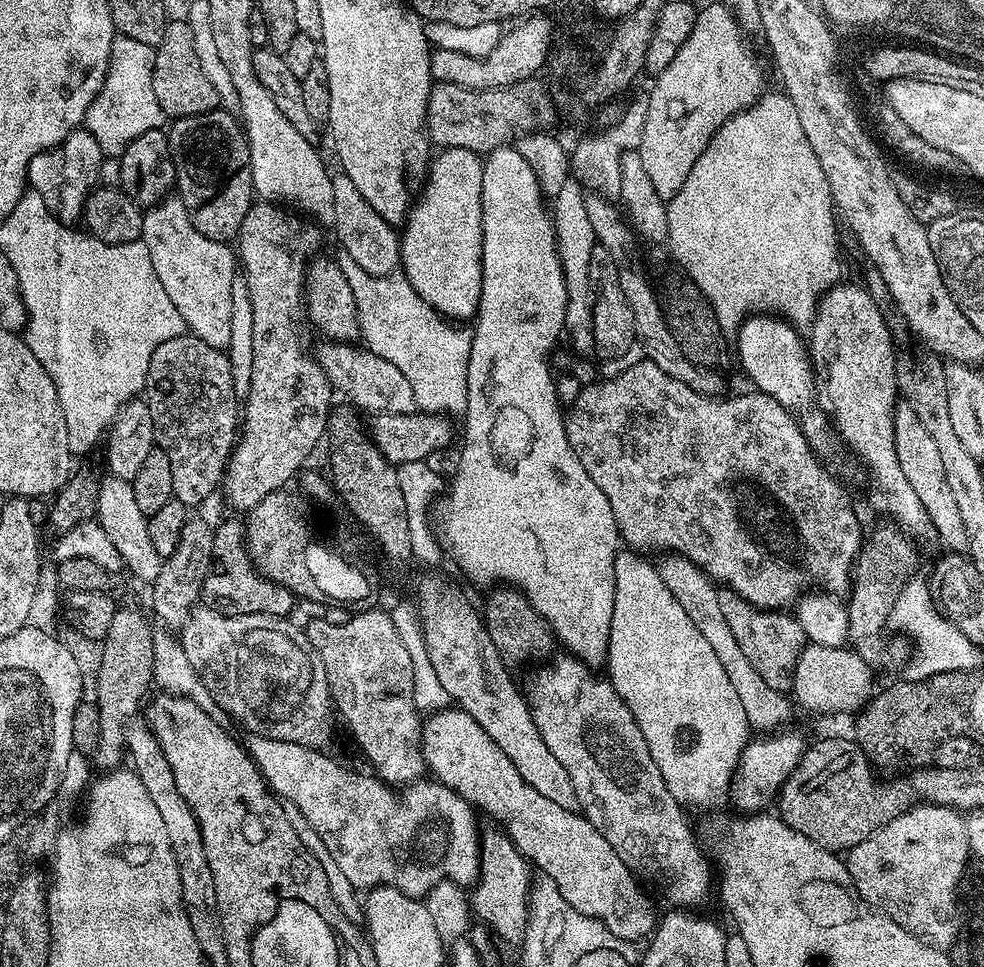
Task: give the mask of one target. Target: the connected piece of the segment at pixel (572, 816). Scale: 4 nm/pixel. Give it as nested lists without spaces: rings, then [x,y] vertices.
[[[447,706],[439,711],[433,711],[428,721],[423,721],[418,732],[420,752],[424,756],[424,763],[433,777],[439,779],[441,784],[447,784],[449,788],[455,788],[465,800],[473,802],[490,816],[497,816],[499,823],[505,832],[511,835],[512,841],[525,856],[533,858],[540,864],[544,864],[543,871],[551,875],[560,886],[560,893],[567,896],[570,906],[574,910],[585,911],[589,914],[604,916],[607,924],[612,924],[612,932],[628,932],[628,936],[639,941],[641,936],[647,937],[650,930],[655,929],[658,923],[658,911],[644,896],[640,896],[641,881],[634,878],[634,873],[622,862],[622,858],[616,856],[614,846],[598,834],[598,830],[585,818],[583,814],[571,812],[560,808],[558,802],[550,802],[550,798],[538,794],[534,786],[526,782],[518,774],[514,762],[502,754],[498,742],[470,718],[462,709],[455,706]]]

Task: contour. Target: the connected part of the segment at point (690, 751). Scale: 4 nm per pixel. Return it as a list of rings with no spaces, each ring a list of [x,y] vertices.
[[[621,550],[616,553],[614,558],[614,614],[610,618],[610,642],[608,643],[608,658],[606,661],[607,679],[611,680],[616,692],[630,706],[630,714],[634,714],[634,722],[638,722],[638,728],[642,730],[642,738],[646,738],[646,746],[650,746],[650,758],[654,758],[658,770],[662,770],[662,778],[674,794],[674,798],[682,806],[688,804],[705,804],[706,807],[712,808],[716,800],[720,800],[729,795],[732,787],[732,777],[736,774],[736,767],[740,765],[740,759],[744,753],[744,747],[750,739],[750,727],[747,722],[746,712],[742,710],[742,702],[738,698],[738,693],[734,691],[734,686],[730,678],[726,678],[726,670],[718,663],[714,650],[710,647],[710,642],[698,630],[698,626],[690,620],[690,614],[682,608],[682,602],[666,590],[666,582],[662,582],[660,569],[655,563],[651,564],[651,559],[645,558],[641,553],[631,550]]]

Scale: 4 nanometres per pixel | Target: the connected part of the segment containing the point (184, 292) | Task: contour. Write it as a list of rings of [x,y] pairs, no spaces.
[[[179,195],[163,197],[144,212],[141,240],[150,253],[154,272],[181,314],[187,331],[214,349],[227,349],[231,288],[235,283],[236,256],[225,241],[206,238],[189,220]]]

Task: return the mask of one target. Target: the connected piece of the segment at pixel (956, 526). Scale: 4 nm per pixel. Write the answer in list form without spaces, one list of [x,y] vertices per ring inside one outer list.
[[[897,403],[896,410],[892,414],[892,421],[894,422],[894,450],[898,454],[898,462],[902,462],[902,470],[906,473],[906,480],[910,482],[910,486],[914,486],[914,490],[918,493],[918,498],[922,501],[922,506],[926,506],[926,514],[930,514],[930,520],[936,531],[939,543],[944,543],[948,547],[945,549],[951,550],[953,553],[963,553],[968,547],[966,526],[962,526],[962,514],[958,514],[958,506],[954,504],[954,494],[950,494],[950,485],[946,482],[945,471],[942,470],[938,445],[931,440],[926,426],[922,426],[918,414],[914,414],[914,410],[910,410],[908,404]]]

